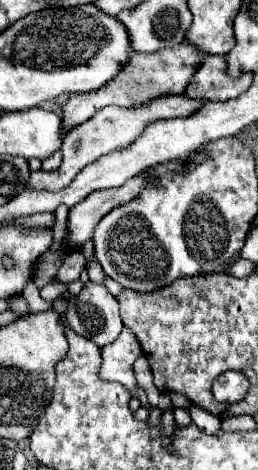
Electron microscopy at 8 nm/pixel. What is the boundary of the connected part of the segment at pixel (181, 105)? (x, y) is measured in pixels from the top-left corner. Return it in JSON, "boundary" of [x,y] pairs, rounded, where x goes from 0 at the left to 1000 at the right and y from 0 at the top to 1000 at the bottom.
{"boundary":[[[640,204],[640,209],[601,209],[578,221],[554,221],[539,230],[453,230],[453,226],[415,226],[399,234],[384,234],[360,251],[345,251],[337,260],[275,272],[252,289],[244,289],[244,306],[236,306],[236,323],[244,323],[244,345],[221,362],[205,366],[174,366],[174,362],[143,362],[120,366],[112,383],[105,383],[105,400],[120,404],[236,404],[252,396],[267,396],[267,387],[283,383],[283,374],[298,366],[314,366],[337,349],[384,340],[391,332],[484,315],[500,311],[570,264],[609,260],[609,255],[640,255],[640,251],[709,251],[709,247],[740,247],[748,238],[764,238],[795,217],[787,213],[740,213],[725,204]]]}

